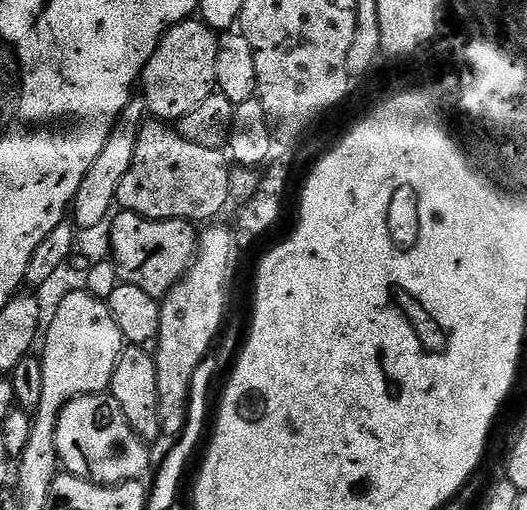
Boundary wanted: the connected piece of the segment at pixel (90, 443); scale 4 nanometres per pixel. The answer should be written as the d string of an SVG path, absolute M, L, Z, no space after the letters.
M109 393L85 394L73 398L53 423L52 449L65 473L75 474L76 477L94 482L98 486L123 486L126 482L137 482L145 479L145 474L150 470L151 447L140 436L136 436L132 424L128 424L128 416L124 416L120 404L116 404Z

